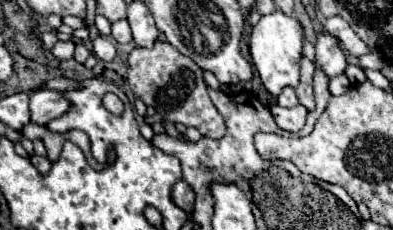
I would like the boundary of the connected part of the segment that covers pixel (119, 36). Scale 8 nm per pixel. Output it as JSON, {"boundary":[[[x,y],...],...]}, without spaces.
{"boundary":[[[118,20],[112,24],[112,36],[116,42],[120,44],[128,44],[132,40],[132,34],[130,34],[130,26],[126,20]]]}

